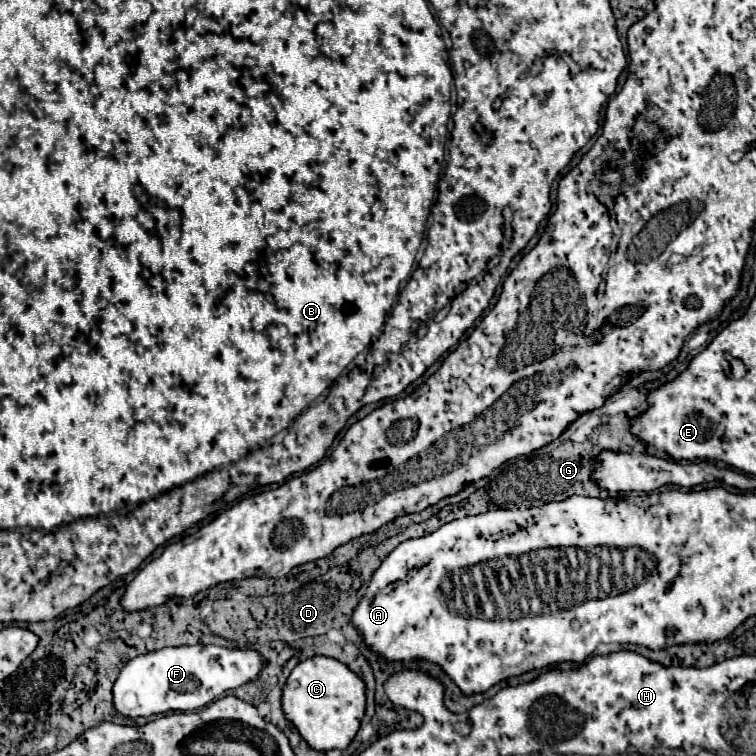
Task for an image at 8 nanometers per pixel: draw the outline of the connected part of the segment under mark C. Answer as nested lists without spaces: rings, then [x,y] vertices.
[[[312,656],[292,670],[282,690],[282,708],[286,720],[290,720],[302,738],[314,750],[344,750],[356,736],[360,720],[366,712],[366,684],[364,680],[348,670],[342,662],[328,656]]]

